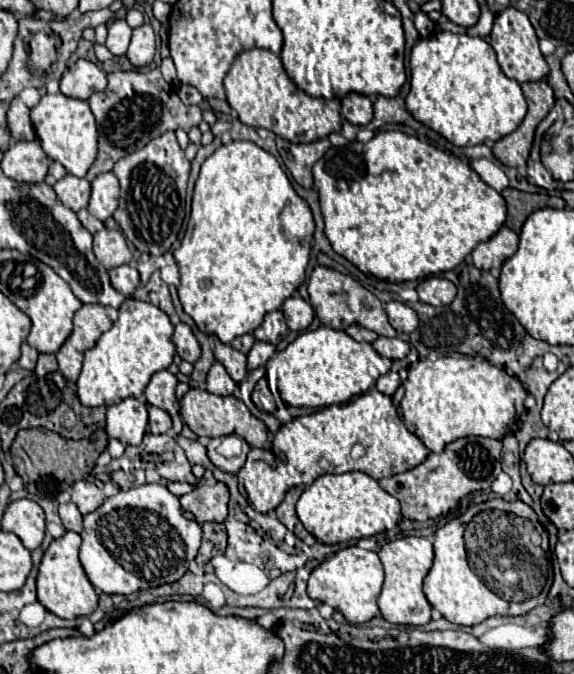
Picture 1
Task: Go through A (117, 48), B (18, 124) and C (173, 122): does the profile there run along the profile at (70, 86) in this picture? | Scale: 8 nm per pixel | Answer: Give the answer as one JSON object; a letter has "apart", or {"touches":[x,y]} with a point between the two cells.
{"A":"apart","B":"apart","C":{"touches":[101,90]}}

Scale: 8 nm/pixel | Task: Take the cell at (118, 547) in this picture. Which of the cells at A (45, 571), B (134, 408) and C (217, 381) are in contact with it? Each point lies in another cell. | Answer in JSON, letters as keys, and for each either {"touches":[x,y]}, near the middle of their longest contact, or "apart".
{"A":{"touches":[83,568]},"B":"apart","C":"apart"}

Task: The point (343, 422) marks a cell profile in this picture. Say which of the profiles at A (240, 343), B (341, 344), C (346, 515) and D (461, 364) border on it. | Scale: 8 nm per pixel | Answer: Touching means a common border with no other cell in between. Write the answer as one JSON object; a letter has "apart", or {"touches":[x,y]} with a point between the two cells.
{"A":"apart","B":{"touches":[350,399]},"C":{"touches":[357,471]},"D":{"touches":[411,431]}}

